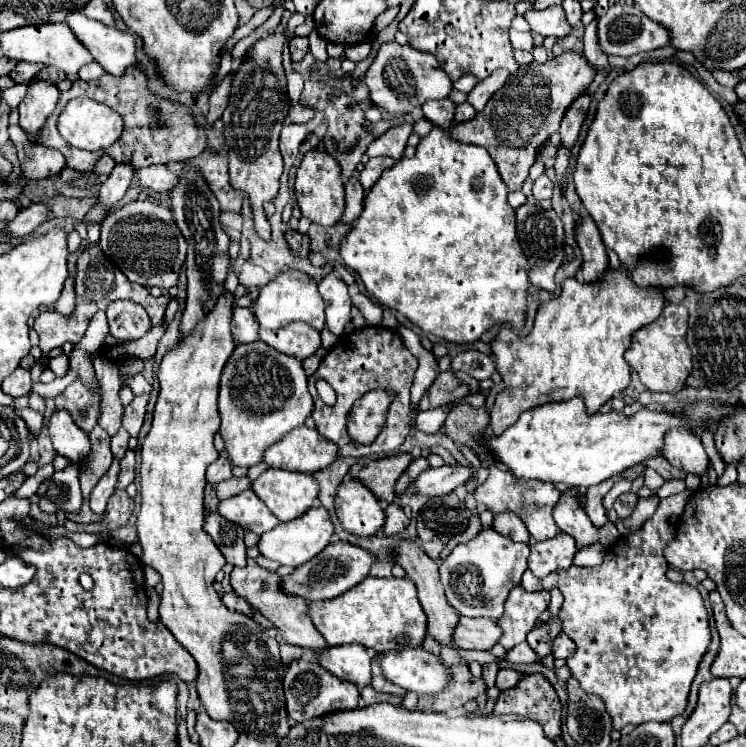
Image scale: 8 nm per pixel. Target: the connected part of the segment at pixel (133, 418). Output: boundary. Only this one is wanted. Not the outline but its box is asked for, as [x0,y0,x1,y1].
[123,396,149,436]

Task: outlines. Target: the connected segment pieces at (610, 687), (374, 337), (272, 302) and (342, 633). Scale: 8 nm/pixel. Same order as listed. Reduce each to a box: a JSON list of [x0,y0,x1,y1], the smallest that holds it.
[[557,490,711,730],[309,326,419,458],[253,270,325,360],[309,576,427,652]]

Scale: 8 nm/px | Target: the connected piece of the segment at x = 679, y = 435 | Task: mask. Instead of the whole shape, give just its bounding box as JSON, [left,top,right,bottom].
[663,428,709,476]

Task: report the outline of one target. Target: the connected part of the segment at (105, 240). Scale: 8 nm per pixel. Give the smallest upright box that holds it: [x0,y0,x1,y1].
[97,200,187,290]

